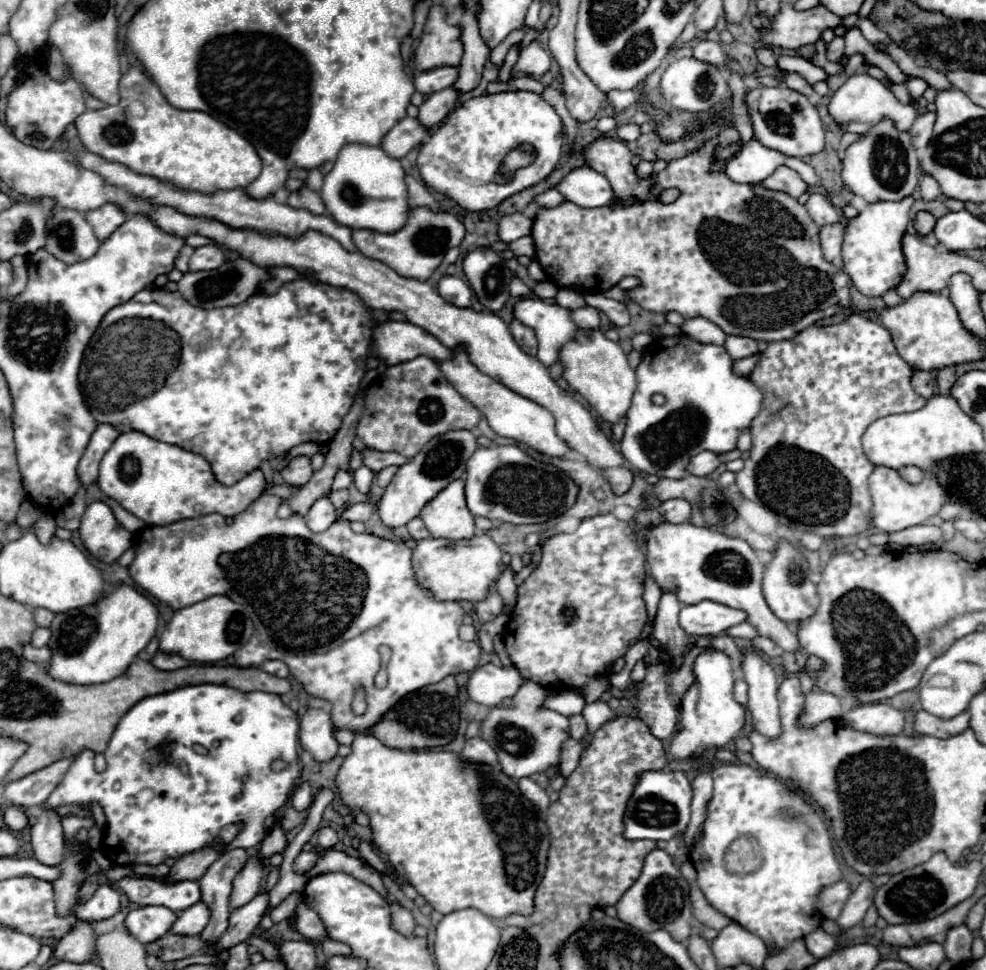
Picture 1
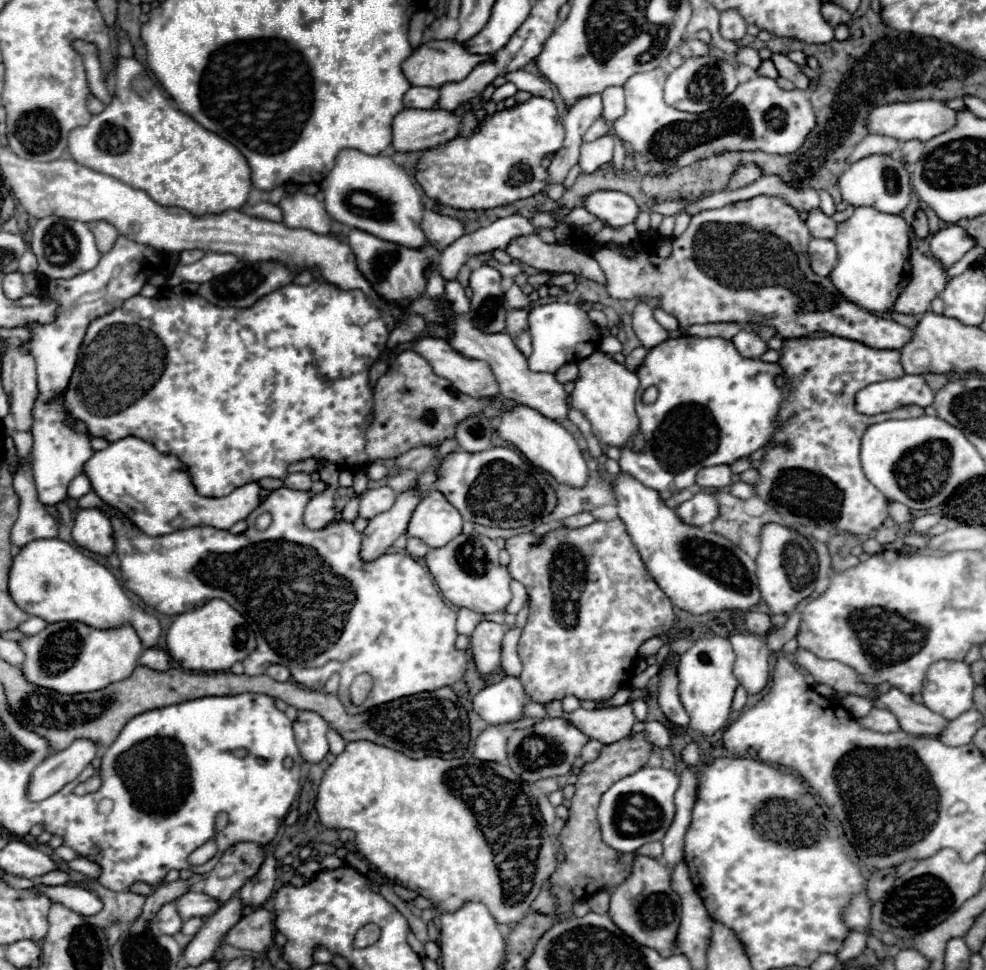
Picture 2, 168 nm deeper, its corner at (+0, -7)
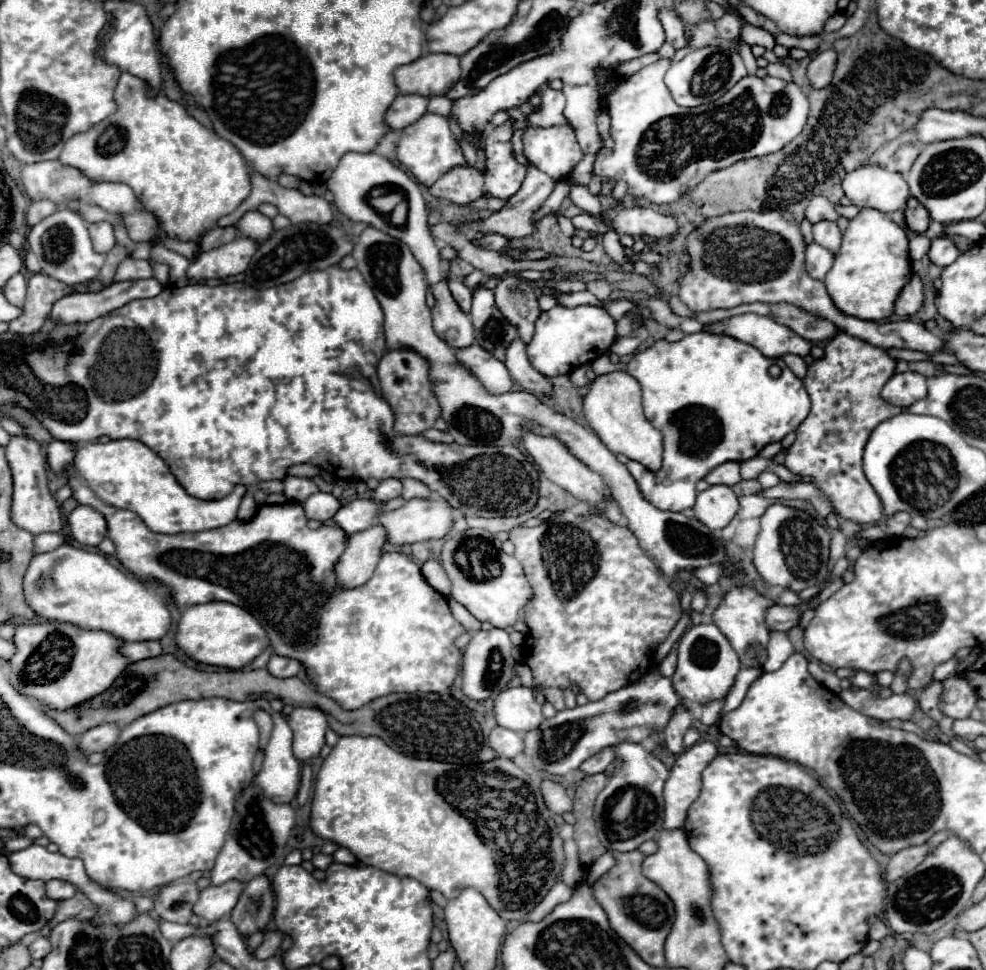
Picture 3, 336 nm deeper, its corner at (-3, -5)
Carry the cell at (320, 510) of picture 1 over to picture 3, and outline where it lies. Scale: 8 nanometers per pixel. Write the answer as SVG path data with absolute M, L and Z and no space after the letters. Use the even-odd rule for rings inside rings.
M325 492L311 494L311 498L303 502L305 516L311 520L319 520L319 522L331 520L333 514L339 510L339 506L341 506L339 500L333 494L325 494Z

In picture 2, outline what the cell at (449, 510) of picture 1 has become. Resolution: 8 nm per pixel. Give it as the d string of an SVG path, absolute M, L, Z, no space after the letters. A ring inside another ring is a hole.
M432 490L412 514L408 534L420 538L430 548L442 548L462 534L462 516L438 490Z

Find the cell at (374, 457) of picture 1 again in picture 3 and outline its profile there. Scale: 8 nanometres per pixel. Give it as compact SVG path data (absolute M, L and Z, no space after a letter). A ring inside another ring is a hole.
M437 428L425 430L423 436L429 438L429 440L433 440L433 442L453 442L453 436L449 432L443 432L443 430L437 430Z

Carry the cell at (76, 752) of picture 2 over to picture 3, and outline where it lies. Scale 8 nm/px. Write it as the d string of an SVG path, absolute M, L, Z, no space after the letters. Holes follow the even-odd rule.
M113 722L109 724L99 724L91 730L87 730L81 740L79 746L83 750L83 754L91 754L91 752L105 752L109 746L113 746L117 742L121 734L121 728Z

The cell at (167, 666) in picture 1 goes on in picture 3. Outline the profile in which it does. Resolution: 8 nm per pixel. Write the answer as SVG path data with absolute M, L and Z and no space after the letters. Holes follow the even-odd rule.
M123 642L119 652L129 658L131 662L139 662L143 658L153 658L153 656L159 656L163 650L161 650L161 644L159 642Z

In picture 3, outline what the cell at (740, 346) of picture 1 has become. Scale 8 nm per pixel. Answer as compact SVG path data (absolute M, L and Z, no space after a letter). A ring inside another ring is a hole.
M751 312L749 314L741 314L741 316L733 316L733 318L725 318L725 320L719 320L719 322L713 322L713 324L705 324L703 332L727 334L727 336L731 336L735 340L741 340L745 344L755 346L767 358L781 358L785 354L797 354L797 356L805 358L811 352L811 346L813 346L809 340L801 338L791 328L787 328L783 324L777 324L769 316L759 316L759 314L751 314Z

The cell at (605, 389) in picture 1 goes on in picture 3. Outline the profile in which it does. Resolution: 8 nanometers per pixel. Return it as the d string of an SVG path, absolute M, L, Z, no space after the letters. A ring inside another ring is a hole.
M619 370L619 372L609 372L609 374L603 374L603 376L597 376L591 382L589 392L585 396L583 412L587 416L589 426L595 430L595 434L601 438L601 442L613 454L625 454L627 458L631 458L635 462L641 462L651 472L657 472L661 468L663 436L643 416L641 386L627 372Z

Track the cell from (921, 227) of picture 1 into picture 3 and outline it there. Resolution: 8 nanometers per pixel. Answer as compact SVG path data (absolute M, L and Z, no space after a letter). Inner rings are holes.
M909 198L907 206L905 206L905 224L909 226L909 230L925 232L929 222L931 222L931 218L929 218L927 210L915 198Z

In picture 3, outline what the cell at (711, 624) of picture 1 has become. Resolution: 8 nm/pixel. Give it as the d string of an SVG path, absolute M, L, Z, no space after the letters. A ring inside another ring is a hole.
M775 604L767 612L767 626L771 630L787 632L789 628L797 626L799 620L801 620L801 614L799 614L797 606L779 606L779 604Z

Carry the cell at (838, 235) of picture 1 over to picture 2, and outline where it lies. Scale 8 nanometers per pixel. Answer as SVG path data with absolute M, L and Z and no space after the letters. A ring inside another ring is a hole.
M812 238L810 246L808 246L808 256L810 256L812 270L818 276L828 276L832 272L832 268L836 266L836 262L838 262L836 244L832 240Z

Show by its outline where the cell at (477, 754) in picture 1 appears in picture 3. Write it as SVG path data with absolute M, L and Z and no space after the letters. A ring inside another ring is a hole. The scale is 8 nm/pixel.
M497 726L489 736L489 746L503 758L515 758L523 752L523 734Z

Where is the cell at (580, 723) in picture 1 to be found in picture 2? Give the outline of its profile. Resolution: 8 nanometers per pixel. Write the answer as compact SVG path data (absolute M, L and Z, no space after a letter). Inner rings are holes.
M588 740L588 742L584 744L582 752L580 752L580 758L582 758L584 762L592 762L592 760L596 760L596 756L600 754L600 748L602 748L602 742L598 742L598 740Z

